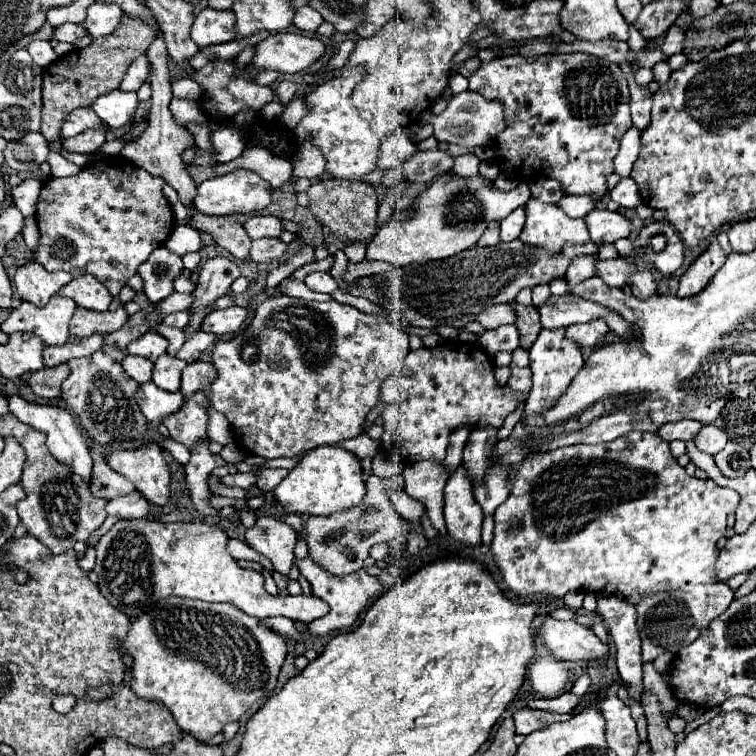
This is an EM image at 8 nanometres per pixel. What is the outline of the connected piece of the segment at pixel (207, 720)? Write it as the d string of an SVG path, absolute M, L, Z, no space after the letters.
M176 596L160 600L154 612L146 612L132 620L126 648L134 658L132 690L140 698L164 704L172 712L176 724L204 744L222 732L228 722L240 720L256 700L270 696L286 658L284 638L262 628L258 618L240 612L232 604L212 604Z

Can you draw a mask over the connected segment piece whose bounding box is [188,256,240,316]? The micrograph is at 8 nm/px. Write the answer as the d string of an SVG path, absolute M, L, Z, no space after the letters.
M220 256L210 258L200 270L196 290L190 294L194 298L192 308L188 308L190 316L194 316L202 308L212 306L220 296L224 296L238 276L240 270L232 260Z

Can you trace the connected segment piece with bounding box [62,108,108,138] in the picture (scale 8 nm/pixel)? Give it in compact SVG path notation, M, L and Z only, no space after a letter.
M76 108L74 112L70 112L70 116L66 118L64 126L62 126L62 136L70 138L76 136L88 128L100 128L100 130L108 130L108 124L104 124L96 112L92 112L90 108Z

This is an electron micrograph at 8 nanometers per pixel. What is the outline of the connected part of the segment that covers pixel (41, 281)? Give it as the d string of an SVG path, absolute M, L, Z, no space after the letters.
M28 262L18 268L14 276L14 286L22 300L34 304L34 306L46 306L48 300L58 294L58 290L68 284L72 276L68 272L46 272L42 264Z

